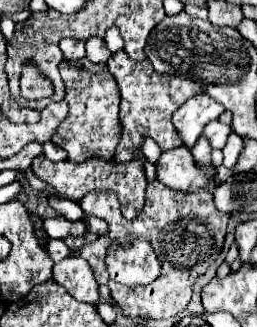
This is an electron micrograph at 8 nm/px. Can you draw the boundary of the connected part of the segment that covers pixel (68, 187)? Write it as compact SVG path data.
M36 157L32 163L32 173L50 183L62 197L80 201L88 191L116 191L118 201L122 205L122 215L126 219L136 219L144 207L144 195L146 195L146 175L142 161L130 161L130 163L114 163L108 159L88 159L86 163L54 163L46 157Z

